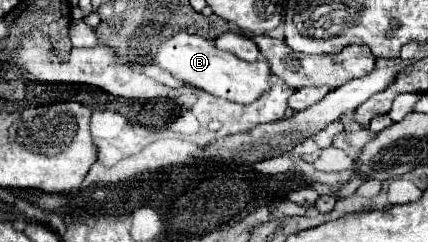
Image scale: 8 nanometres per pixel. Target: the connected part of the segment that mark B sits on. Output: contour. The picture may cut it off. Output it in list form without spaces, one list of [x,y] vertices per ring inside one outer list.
[[[178,32],[158,44],[158,50],[152,56],[152,60],[156,66],[160,66],[160,70],[170,72],[174,78],[184,80],[186,84],[202,88],[230,102],[250,104],[256,98],[260,98],[262,92],[270,90],[270,68],[262,58],[258,58],[254,64],[242,62],[234,54],[218,50],[212,40],[206,40],[202,36]]]

